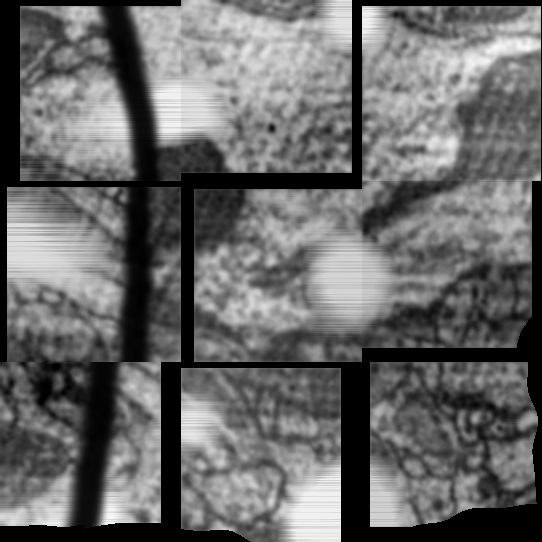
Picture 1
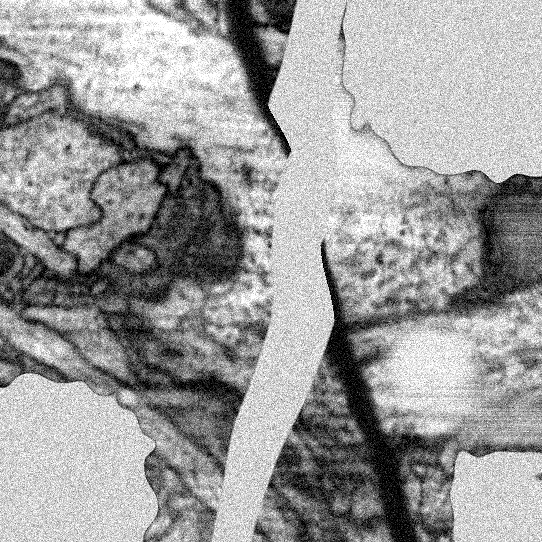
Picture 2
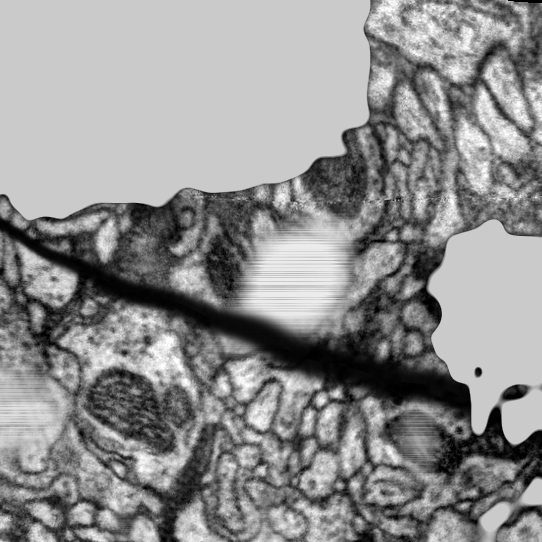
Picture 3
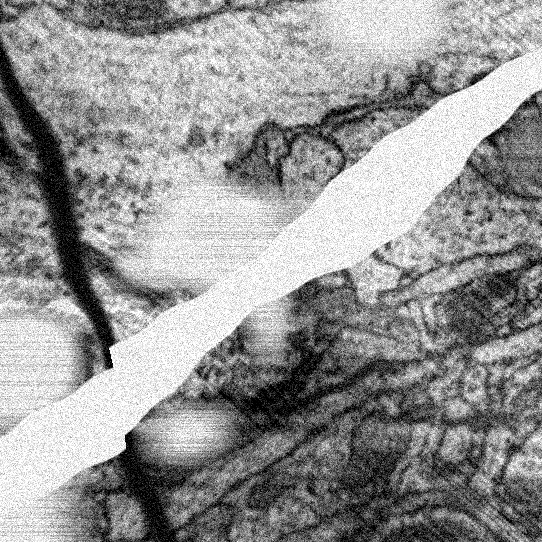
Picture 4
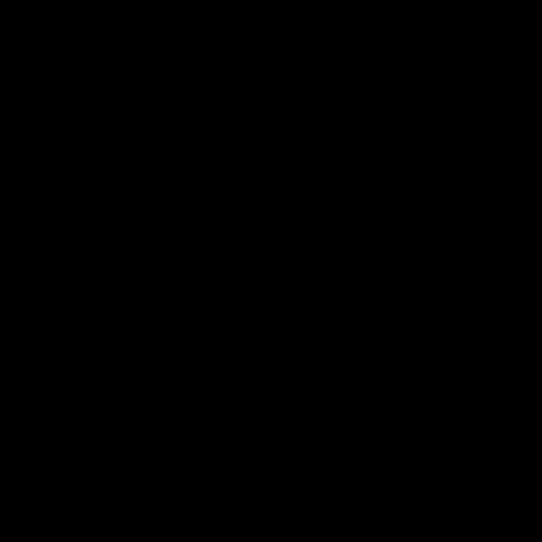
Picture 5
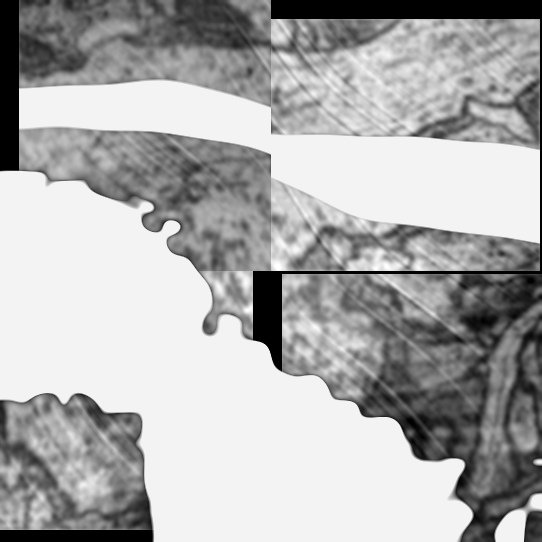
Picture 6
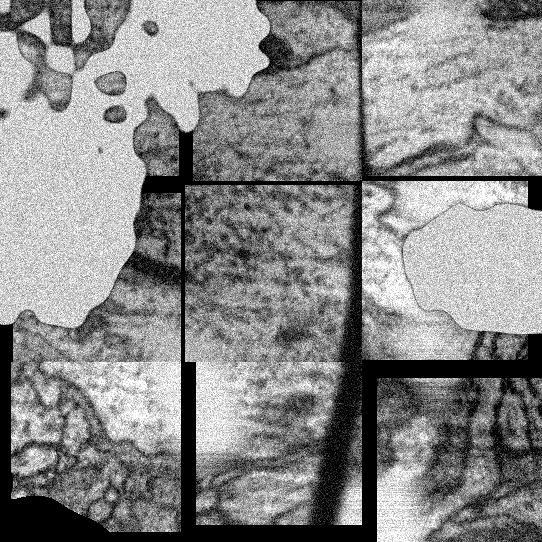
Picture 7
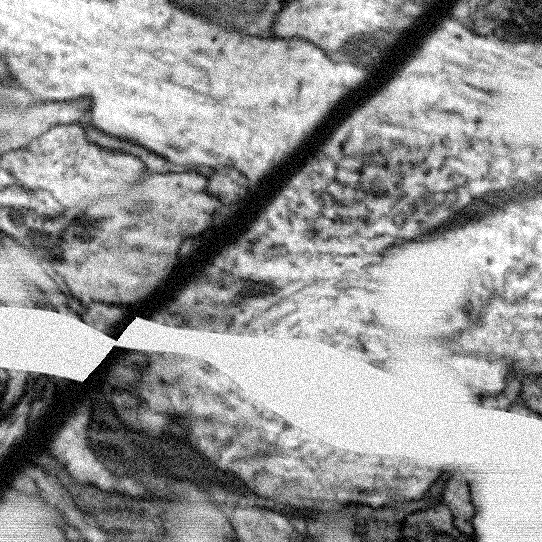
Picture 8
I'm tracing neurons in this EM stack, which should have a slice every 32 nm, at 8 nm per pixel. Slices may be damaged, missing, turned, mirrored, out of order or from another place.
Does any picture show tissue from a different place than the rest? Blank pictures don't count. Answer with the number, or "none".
3

